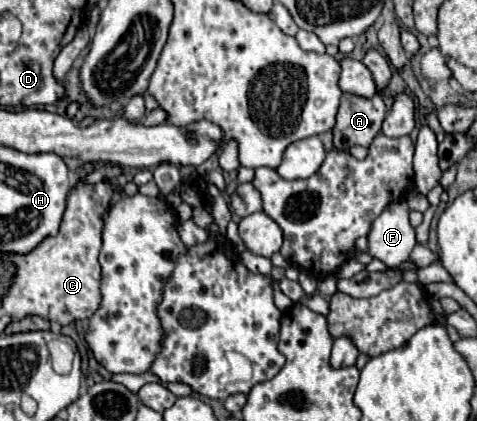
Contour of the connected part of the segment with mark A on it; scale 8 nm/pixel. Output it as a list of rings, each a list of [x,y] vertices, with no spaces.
[[[343,94],[337,112],[337,122],[333,126],[335,146],[341,150],[349,150],[349,146],[353,144],[369,146],[373,138],[381,132],[385,114],[387,108],[379,94],[375,94],[375,98]]]

